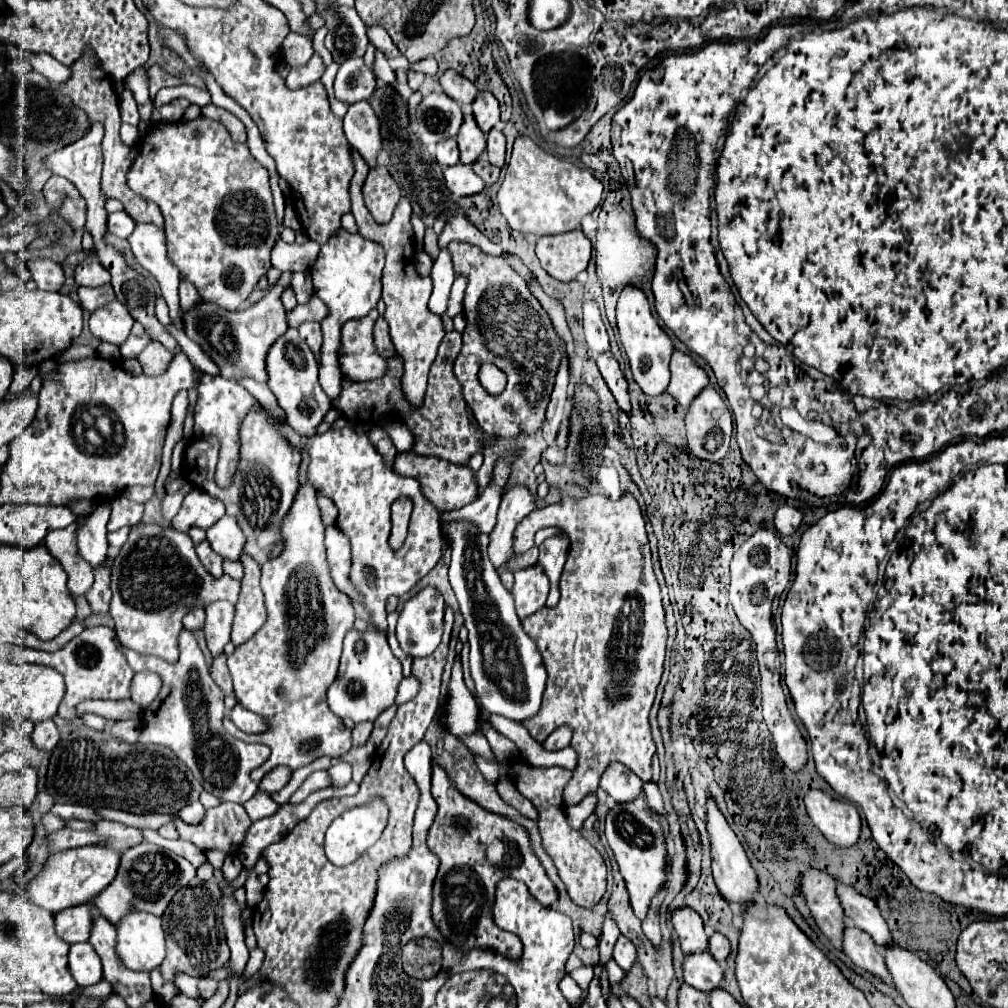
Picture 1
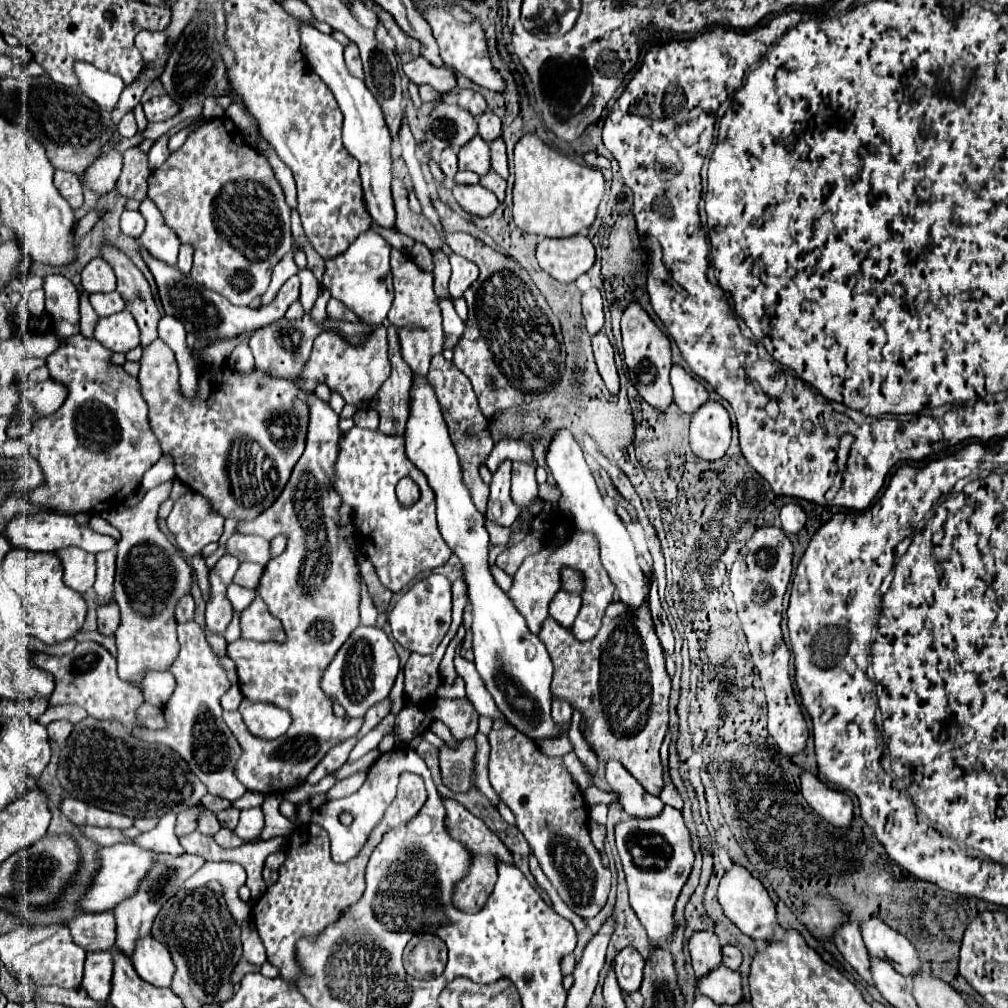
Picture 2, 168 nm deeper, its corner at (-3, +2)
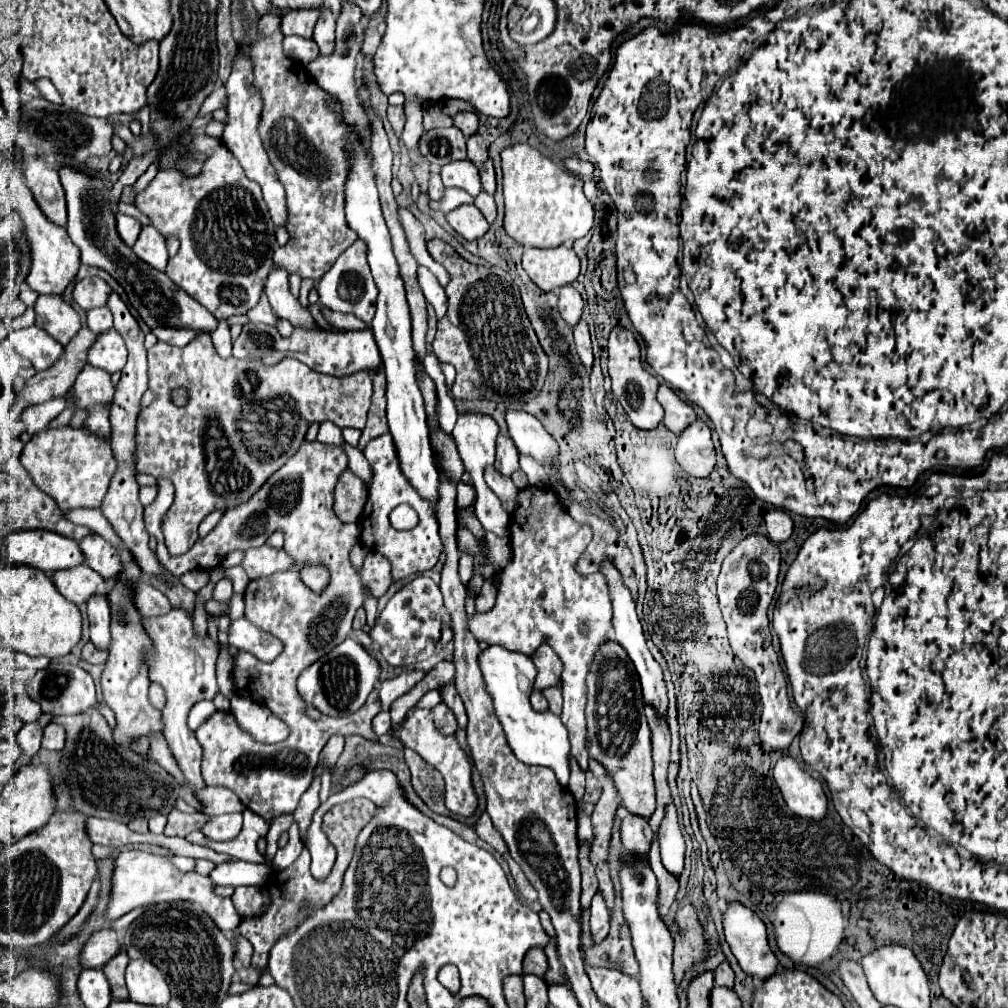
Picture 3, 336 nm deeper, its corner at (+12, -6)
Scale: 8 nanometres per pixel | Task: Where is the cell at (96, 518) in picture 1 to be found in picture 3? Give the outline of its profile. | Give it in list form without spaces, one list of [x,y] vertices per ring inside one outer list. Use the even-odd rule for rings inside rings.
[[[92,596],[88,600],[88,620],[90,620],[90,640],[98,650],[108,650],[110,646],[110,608],[104,596]]]

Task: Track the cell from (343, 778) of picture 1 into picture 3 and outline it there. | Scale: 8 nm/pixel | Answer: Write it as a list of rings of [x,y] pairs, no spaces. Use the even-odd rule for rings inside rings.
[[[386,710],[380,712],[380,714],[374,718],[372,728],[374,728],[374,732],[376,732],[378,736],[388,734],[388,730],[390,730],[390,712],[386,712]]]

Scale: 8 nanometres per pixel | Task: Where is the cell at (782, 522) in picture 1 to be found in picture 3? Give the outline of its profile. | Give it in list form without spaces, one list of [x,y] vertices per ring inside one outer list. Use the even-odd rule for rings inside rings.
[[[770,510],[766,514],[766,530],[772,542],[784,542],[792,534],[792,520],[784,510]]]

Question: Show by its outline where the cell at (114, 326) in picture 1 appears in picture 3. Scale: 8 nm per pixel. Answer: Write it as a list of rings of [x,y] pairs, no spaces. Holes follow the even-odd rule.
[[[114,328],[100,334],[88,352],[88,362],[106,372],[120,372],[126,366],[126,344]]]

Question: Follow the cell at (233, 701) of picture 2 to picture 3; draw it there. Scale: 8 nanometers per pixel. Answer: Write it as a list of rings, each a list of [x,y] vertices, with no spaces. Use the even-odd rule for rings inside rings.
[[[198,702],[192,710],[190,710],[190,714],[188,714],[188,728],[190,730],[196,730],[206,718],[210,718],[212,714],[216,712],[216,708],[214,708],[214,704],[212,702]]]

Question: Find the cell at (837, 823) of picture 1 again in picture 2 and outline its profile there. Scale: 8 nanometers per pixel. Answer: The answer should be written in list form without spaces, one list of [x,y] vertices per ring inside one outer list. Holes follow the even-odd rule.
[[[801,774],[801,794],[807,804],[831,826],[847,828],[853,822],[853,800],[839,790],[829,788],[817,776]]]

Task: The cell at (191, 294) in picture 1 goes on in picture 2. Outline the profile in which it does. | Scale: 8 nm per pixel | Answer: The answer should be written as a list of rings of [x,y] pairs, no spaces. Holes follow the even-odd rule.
[[[181,246],[177,268],[179,268],[183,274],[189,274],[189,272],[191,272],[191,262],[193,262],[191,256],[193,256],[193,248],[191,248],[191,246]]]

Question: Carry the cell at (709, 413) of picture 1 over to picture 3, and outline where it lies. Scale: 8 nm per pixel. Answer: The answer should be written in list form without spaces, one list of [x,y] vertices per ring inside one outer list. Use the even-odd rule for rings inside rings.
[[[696,420],[680,436],[676,444],[676,462],[694,478],[708,478],[714,464],[716,452],[710,436],[710,428]]]

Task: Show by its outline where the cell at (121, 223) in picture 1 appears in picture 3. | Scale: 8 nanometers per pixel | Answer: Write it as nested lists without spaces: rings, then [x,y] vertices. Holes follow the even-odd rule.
[[[120,212],[116,214],[116,222],[118,222],[118,234],[124,240],[124,244],[134,246],[136,238],[138,238],[138,234],[142,230],[142,224],[136,218],[132,218],[128,214],[120,214]]]

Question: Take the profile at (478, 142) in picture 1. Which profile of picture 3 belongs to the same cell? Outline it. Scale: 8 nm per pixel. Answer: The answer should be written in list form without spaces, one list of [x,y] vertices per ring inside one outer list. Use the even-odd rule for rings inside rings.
[[[468,160],[446,164],[442,168],[442,182],[444,182],[446,188],[466,190],[474,198],[482,190],[480,176],[478,176],[478,168],[472,162],[468,162]]]

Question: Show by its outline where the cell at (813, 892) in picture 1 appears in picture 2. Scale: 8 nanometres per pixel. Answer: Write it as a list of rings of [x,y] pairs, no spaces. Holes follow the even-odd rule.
[[[849,920],[845,922],[843,928],[835,930],[835,938],[833,938],[837,950],[843,954],[843,958],[857,970],[857,974],[869,982],[871,982],[871,972],[869,972],[869,952],[863,944],[863,938],[861,938],[861,930],[859,930],[859,924]]]

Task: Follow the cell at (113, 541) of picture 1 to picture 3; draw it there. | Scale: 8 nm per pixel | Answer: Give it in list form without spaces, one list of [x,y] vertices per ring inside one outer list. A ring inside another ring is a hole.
[[[50,530],[12,532],[4,540],[6,560],[12,566],[32,566],[44,572],[74,568],[84,562],[78,542]]]

